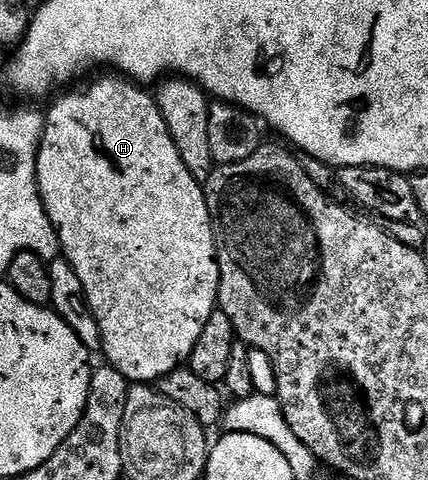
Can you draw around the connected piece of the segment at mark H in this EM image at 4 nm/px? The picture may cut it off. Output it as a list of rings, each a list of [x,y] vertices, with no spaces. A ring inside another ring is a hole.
[[[119,75],[103,76],[107,77],[93,82],[88,89],[83,89],[80,93],[56,96],[50,102],[51,110],[46,110],[45,113],[43,138],[37,155],[37,183],[45,211],[59,236],[62,256],[71,264],[73,271],[77,271],[81,287],[85,287],[87,305],[97,319],[97,327],[101,331],[101,353],[102,356],[107,356],[104,357],[106,364],[121,371],[121,375],[125,375],[129,383],[155,383],[186,362],[187,356],[193,351],[201,331],[205,328],[205,323],[209,323],[209,315],[217,311],[219,256],[215,250],[215,232],[211,226],[204,186],[197,179],[193,179],[193,175],[189,175],[189,170],[185,168],[185,163],[181,163],[181,155],[177,155],[177,147],[169,135],[169,127],[165,127],[165,119],[161,119],[161,111],[154,96],[150,92],[146,93],[143,90],[146,88],[140,87],[130,79],[124,79]]]

